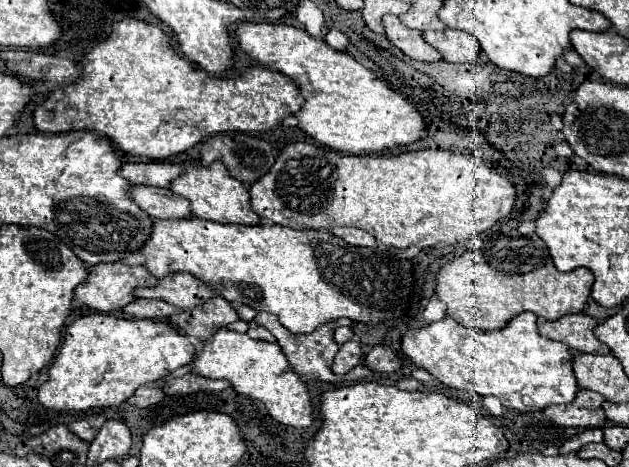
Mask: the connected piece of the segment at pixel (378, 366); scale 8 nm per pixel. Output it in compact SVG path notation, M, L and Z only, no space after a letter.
M381 344L371 348L363 364L375 372L395 372L397 368L401 368L401 360L395 356L395 352L389 350L389 346L381 346Z

